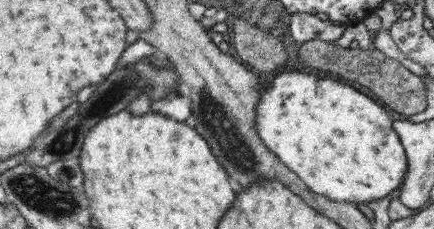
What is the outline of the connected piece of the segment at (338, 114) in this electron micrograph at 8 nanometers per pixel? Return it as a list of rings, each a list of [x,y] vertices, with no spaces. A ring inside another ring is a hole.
[[[280,72],[257,105],[257,131],[262,142],[314,193],[335,201],[369,204],[392,195],[408,172],[407,154],[384,108],[354,87],[304,72]]]

